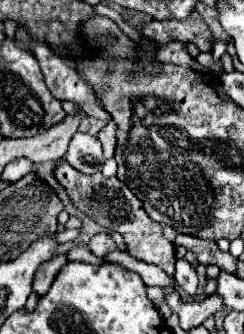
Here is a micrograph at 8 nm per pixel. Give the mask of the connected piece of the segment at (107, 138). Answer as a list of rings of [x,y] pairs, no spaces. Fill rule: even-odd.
[[[109,121],[101,131],[99,131],[99,141],[101,141],[101,145],[103,145],[103,153],[105,153],[105,159],[111,159],[113,155],[115,155],[115,147],[117,147],[117,137],[115,137],[115,133],[117,133],[117,125],[115,125],[115,121]]]

